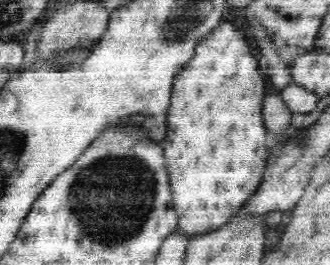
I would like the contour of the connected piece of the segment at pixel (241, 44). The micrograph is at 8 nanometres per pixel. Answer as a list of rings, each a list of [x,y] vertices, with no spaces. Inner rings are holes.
[[[225,22],[200,41],[193,60],[176,76],[171,106],[165,112],[165,165],[171,178],[170,189],[178,218],[178,232],[191,237],[216,231],[238,217],[241,212],[239,204],[251,198],[263,180],[270,152],[270,148],[265,148],[265,124],[261,118],[265,98],[264,73],[260,71],[242,30]]]

